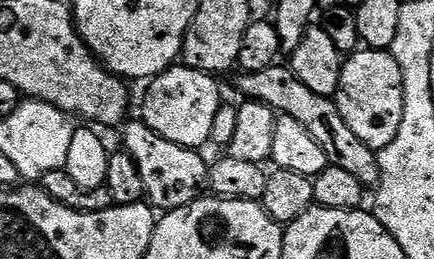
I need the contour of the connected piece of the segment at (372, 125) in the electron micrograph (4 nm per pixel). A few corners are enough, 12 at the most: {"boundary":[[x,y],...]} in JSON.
{"boundary":[[386,50],[343,63],[336,103],[360,142],[388,146],[404,78]]}

